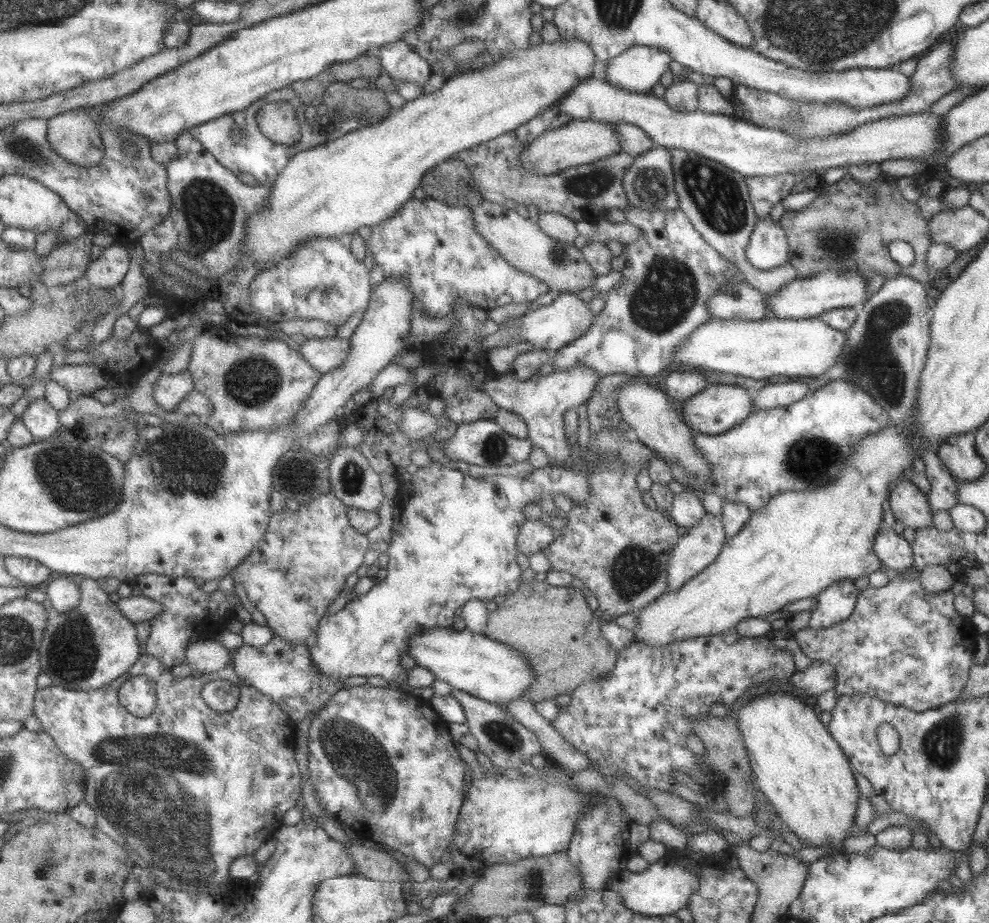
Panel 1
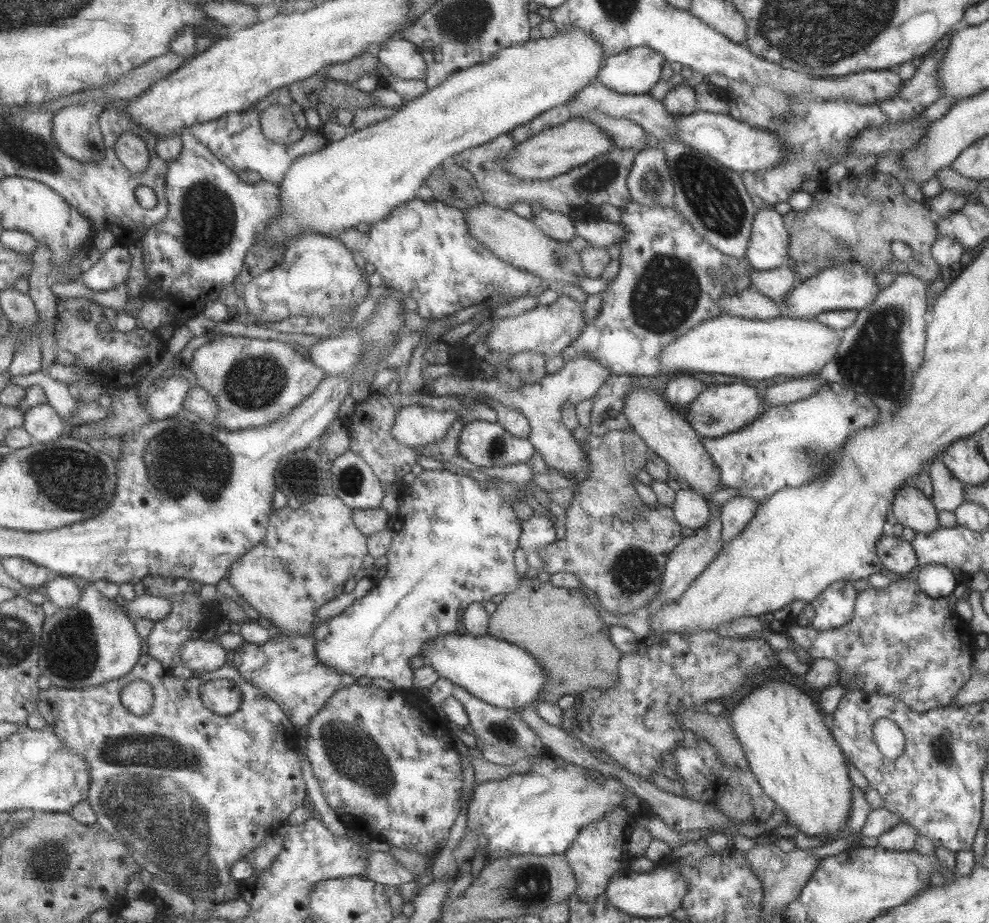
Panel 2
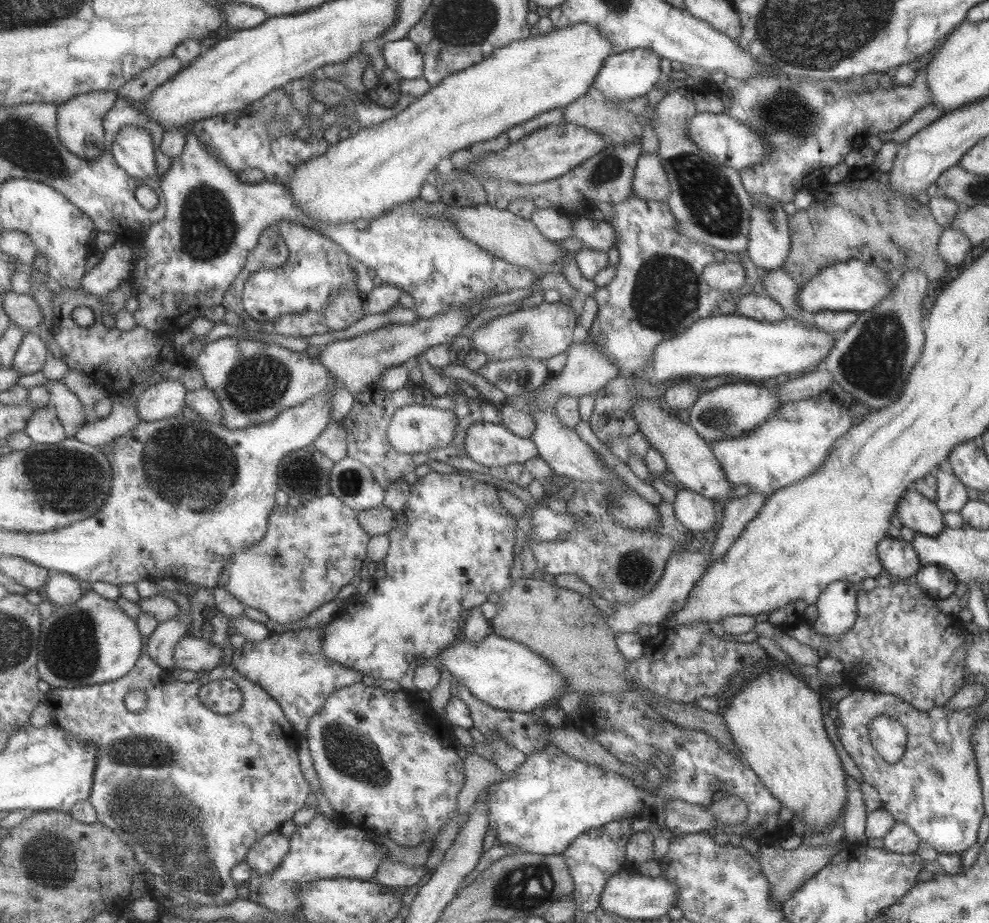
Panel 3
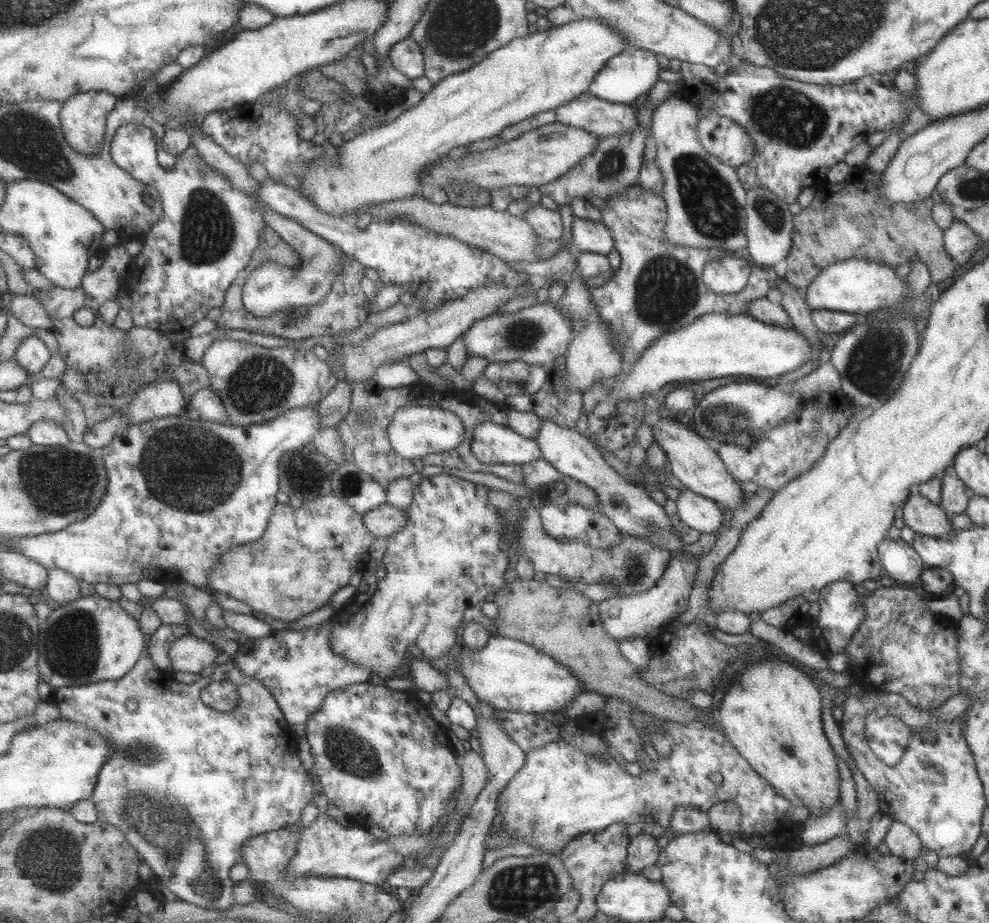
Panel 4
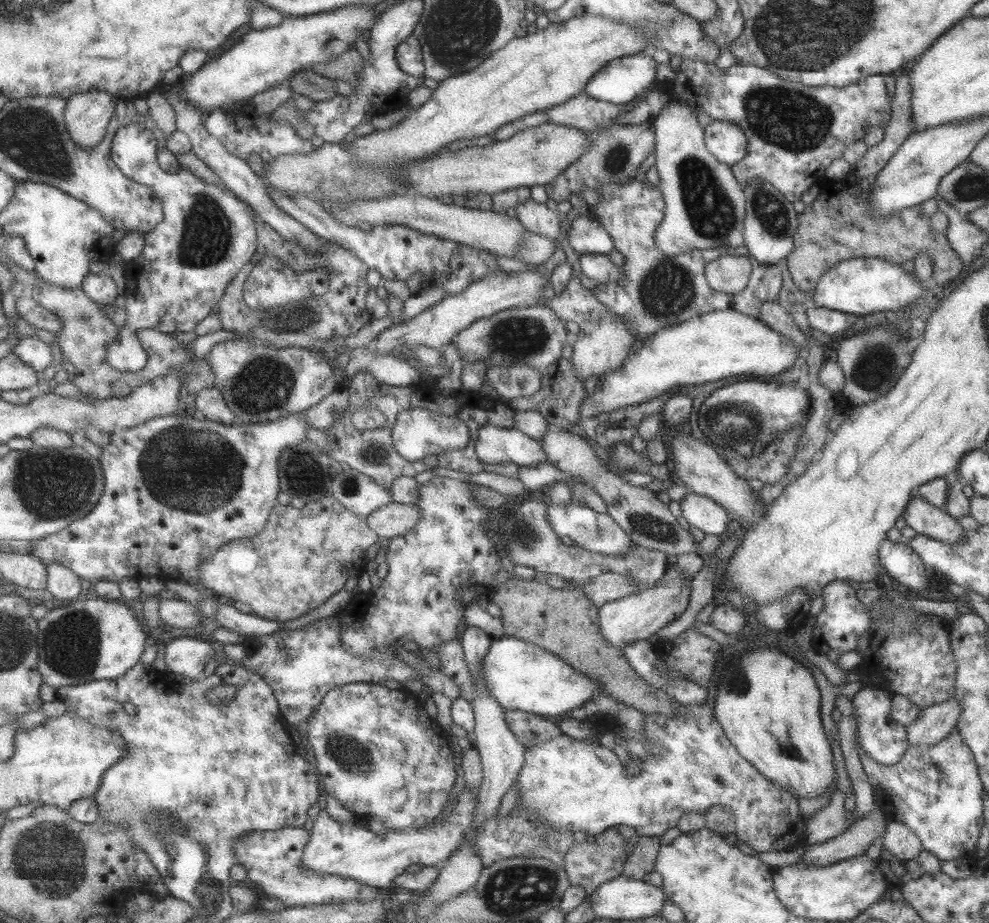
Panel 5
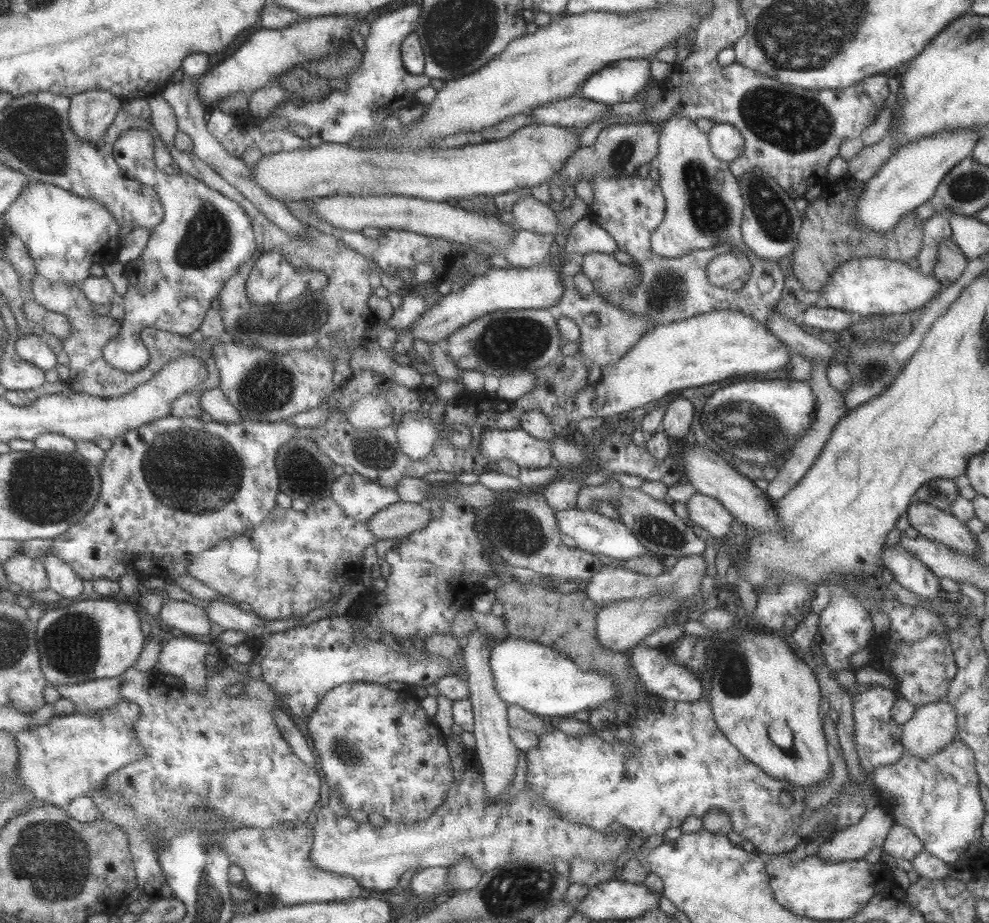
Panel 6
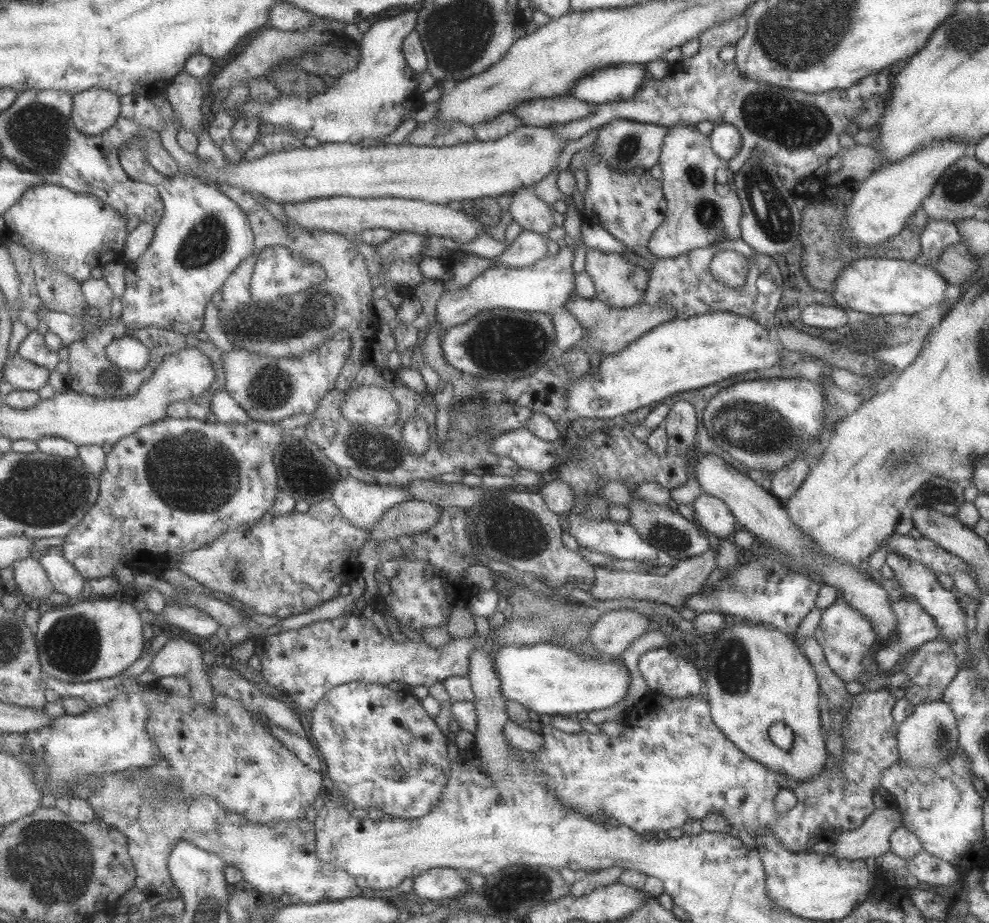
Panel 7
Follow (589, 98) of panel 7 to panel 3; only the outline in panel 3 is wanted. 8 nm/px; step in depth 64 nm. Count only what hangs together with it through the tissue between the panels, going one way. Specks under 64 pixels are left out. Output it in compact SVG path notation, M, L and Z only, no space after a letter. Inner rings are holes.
M631 49L607 57L598 70L598 76L594 77L591 88L603 98L627 100L645 96L660 78L660 56L649 49Z

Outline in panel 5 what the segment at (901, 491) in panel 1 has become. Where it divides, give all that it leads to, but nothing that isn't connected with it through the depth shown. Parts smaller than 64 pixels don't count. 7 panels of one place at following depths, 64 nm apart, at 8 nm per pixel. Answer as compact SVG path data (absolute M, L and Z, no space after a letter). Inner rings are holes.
M913 495L909 499L902 516L907 527L929 538L951 544L964 539L964 529L957 525L957 520L919 496Z

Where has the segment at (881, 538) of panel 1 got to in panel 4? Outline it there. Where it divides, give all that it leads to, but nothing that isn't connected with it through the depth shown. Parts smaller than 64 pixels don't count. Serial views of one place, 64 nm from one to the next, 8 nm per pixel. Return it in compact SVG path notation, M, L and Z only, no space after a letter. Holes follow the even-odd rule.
M885 538L876 546L883 574L896 583L918 586L920 572L924 569L920 556L904 541Z

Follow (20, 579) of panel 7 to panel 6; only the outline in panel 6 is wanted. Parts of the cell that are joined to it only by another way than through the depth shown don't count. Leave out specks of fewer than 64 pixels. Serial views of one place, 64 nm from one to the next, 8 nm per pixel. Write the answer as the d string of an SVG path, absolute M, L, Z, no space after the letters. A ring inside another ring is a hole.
M17 553L8 558L2 568L7 580L21 593L50 588L50 578L43 558Z

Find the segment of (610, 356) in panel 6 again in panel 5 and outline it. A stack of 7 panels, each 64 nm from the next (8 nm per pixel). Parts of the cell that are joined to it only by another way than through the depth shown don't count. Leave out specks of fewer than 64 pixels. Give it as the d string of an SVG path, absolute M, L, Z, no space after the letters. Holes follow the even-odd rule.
M570 227L568 230L565 230L566 237L560 240L560 247L565 254L566 261L569 265L572 266L572 279L568 282L566 289L560 294L558 298L551 295L550 299L547 300L547 305L552 309L555 310L555 313L558 314L559 318L563 321L567 322L577 322L579 324L579 334L574 338L575 343L572 347L572 361L577 370L577 375L579 375L579 381L583 383L587 380L590 376L601 377L603 374L611 373L616 368L619 368L623 363L624 359L630 354L632 344L634 343L634 330L628 330L625 323L619 319L619 317L615 317L615 315L611 315L607 309L595 299L595 295L590 290L586 290L579 284L579 275L582 275L582 272L579 268L579 258L578 255L573 248L571 248L569 242L569 232Z

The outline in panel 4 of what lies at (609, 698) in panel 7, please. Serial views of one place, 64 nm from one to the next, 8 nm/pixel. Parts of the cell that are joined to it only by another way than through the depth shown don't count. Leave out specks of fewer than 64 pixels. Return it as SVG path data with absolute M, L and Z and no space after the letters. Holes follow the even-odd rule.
M492 634L490 641L479 650L470 651L463 646L456 665L480 700L501 710L547 716L565 711L567 704L574 701L579 691L585 691L576 675L550 654L519 639L499 634Z

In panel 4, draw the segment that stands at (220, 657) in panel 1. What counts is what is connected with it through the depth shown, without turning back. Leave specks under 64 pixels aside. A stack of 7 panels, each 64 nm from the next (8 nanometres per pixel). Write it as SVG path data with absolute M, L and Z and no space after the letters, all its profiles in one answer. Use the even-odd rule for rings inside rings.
M191 634L183 636L172 644L170 657L174 666L171 672L199 673L203 668L215 664L221 650L206 638L197 638Z

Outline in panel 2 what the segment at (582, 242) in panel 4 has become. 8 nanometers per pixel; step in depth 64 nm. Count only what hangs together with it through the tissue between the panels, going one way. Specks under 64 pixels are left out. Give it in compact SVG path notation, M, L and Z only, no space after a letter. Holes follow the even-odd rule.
M580 218L576 226L578 237L589 246L607 249L610 244L621 243L627 237L627 231L619 223L610 222L605 218Z

